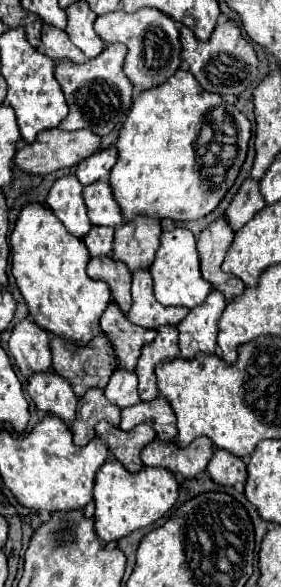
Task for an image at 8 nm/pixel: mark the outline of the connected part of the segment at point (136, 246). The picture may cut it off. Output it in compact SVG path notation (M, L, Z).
M135 217L131 223L115 229L111 259L125 263L129 271L149 269L159 247L159 237L159 221L151 217Z

